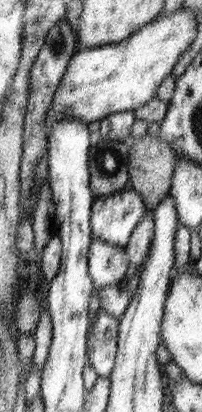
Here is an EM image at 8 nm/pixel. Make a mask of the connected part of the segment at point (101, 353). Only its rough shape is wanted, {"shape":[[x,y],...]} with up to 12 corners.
{"shape":[[100,311],[89,334],[89,364],[99,377],[115,366],[119,319]]}

